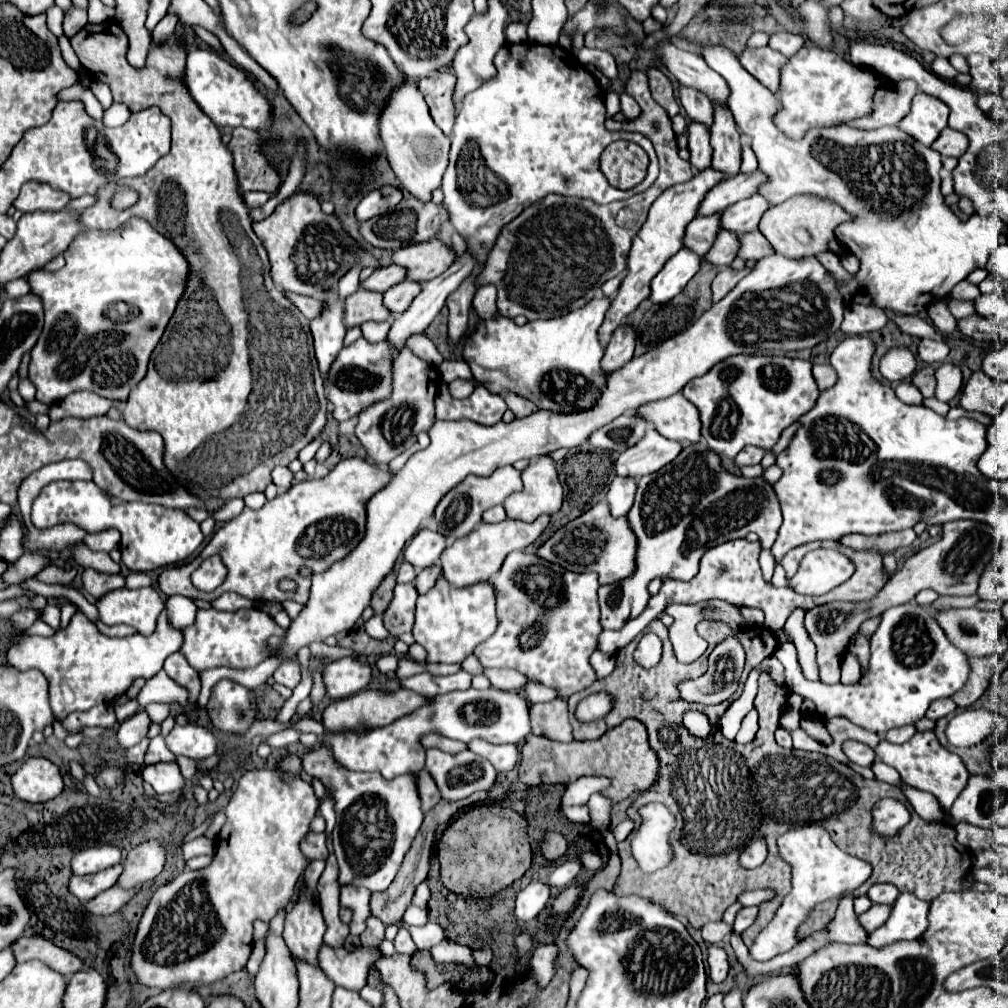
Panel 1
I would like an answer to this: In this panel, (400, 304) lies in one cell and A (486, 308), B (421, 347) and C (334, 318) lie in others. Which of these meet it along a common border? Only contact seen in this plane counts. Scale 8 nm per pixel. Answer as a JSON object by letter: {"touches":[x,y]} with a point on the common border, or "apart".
{"A":"apart","B":"apart","C":"apart"}

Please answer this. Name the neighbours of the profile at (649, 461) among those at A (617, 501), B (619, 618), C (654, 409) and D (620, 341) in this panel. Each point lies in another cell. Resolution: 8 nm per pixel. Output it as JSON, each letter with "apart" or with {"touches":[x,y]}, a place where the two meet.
{"A":{"touches":[627,476]},"B":{"touches":[663,465]},"C":{"touches":[666,437]},"D":"apart"}

